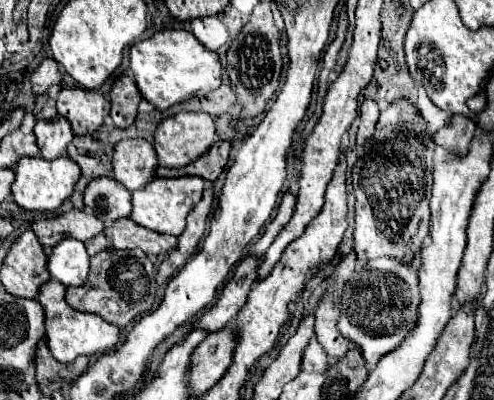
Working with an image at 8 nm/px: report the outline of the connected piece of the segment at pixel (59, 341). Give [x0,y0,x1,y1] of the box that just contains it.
[36,279,120,363]

